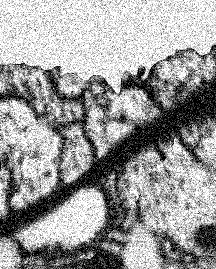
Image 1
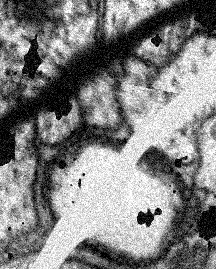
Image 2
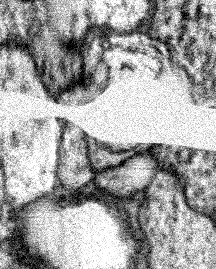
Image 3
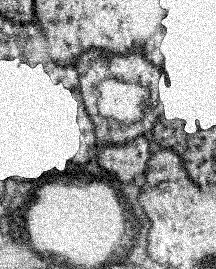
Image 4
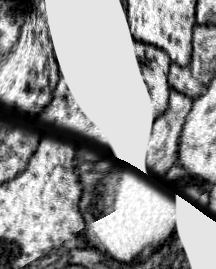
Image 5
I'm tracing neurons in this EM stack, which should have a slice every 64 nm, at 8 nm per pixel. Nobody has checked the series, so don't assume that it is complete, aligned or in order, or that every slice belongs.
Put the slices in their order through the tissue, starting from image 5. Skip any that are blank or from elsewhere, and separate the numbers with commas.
5, 2, 1, 4, 3

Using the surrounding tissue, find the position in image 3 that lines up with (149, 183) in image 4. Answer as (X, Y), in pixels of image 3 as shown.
(146, 197)

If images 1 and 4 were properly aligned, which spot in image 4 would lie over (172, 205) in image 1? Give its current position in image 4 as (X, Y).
(175, 235)

